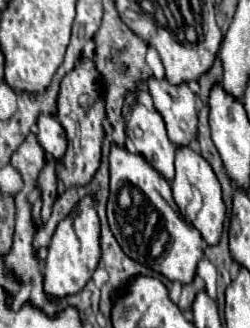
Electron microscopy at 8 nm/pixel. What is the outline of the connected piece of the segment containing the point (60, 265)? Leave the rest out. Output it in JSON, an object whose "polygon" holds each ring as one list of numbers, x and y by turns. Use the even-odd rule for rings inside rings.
{"polygon":[[83,197,83,201,79,201,79,205,57,225,51,239,49,255,45,259,45,293,49,297,79,293,97,269,100,257,99,217,95,211,95,199]]}

